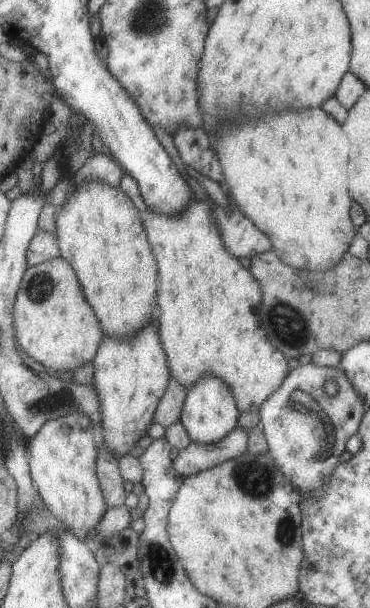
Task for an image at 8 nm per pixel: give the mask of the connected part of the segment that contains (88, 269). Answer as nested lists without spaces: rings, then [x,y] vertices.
[[[91,179],[77,186],[67,195],[63,206],[55,214],[56,237],[60,257],[75,271],[86,301],[100,320],[104,335],[115,338],[132,336],[145,323],[157,320],[158,268],[149,244],[144,224],[133,201],[119,188],[109,186],[105,181]]]

